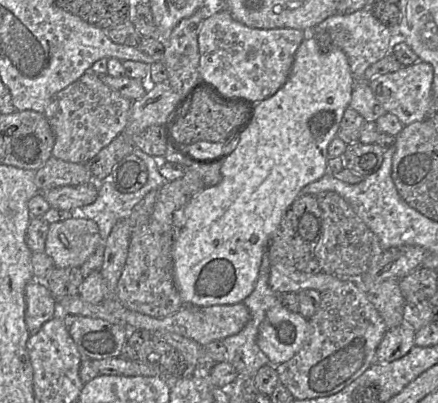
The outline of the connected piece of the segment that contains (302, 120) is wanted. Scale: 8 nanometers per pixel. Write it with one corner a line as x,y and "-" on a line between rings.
308,35
302,41
295,53
294,62
285,84
271,97
256,104
255,113
250,126
241,134
235,150
221,164
221,181
212,187
204,187
195,194
184,206
174,213
173,259
174,280
182,301
185,305
213,306
241,303
253,291
262,257
271,240
271,235
277,229
286,209
300,194
303,187
314,182
327,173
328,146
337,136
337,132
345,110
349,107
355,77
353,76
347,55
338,47
327,50
321,48
313,35

